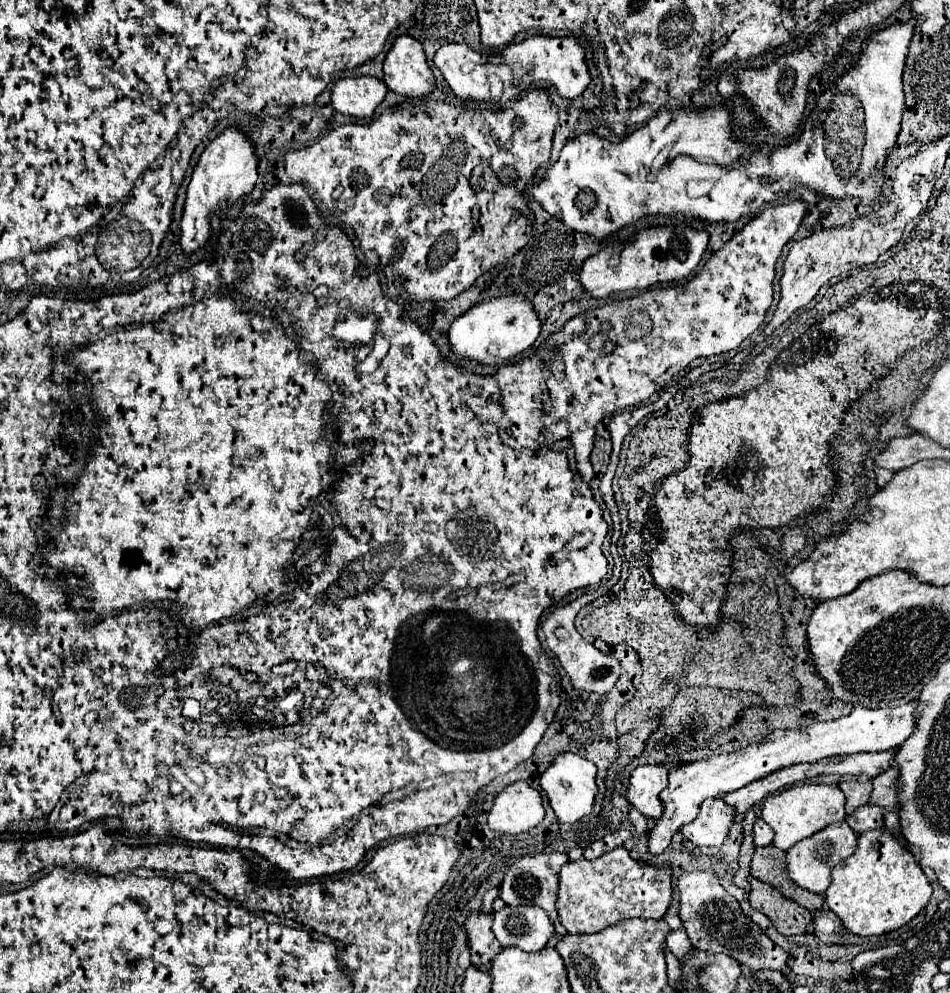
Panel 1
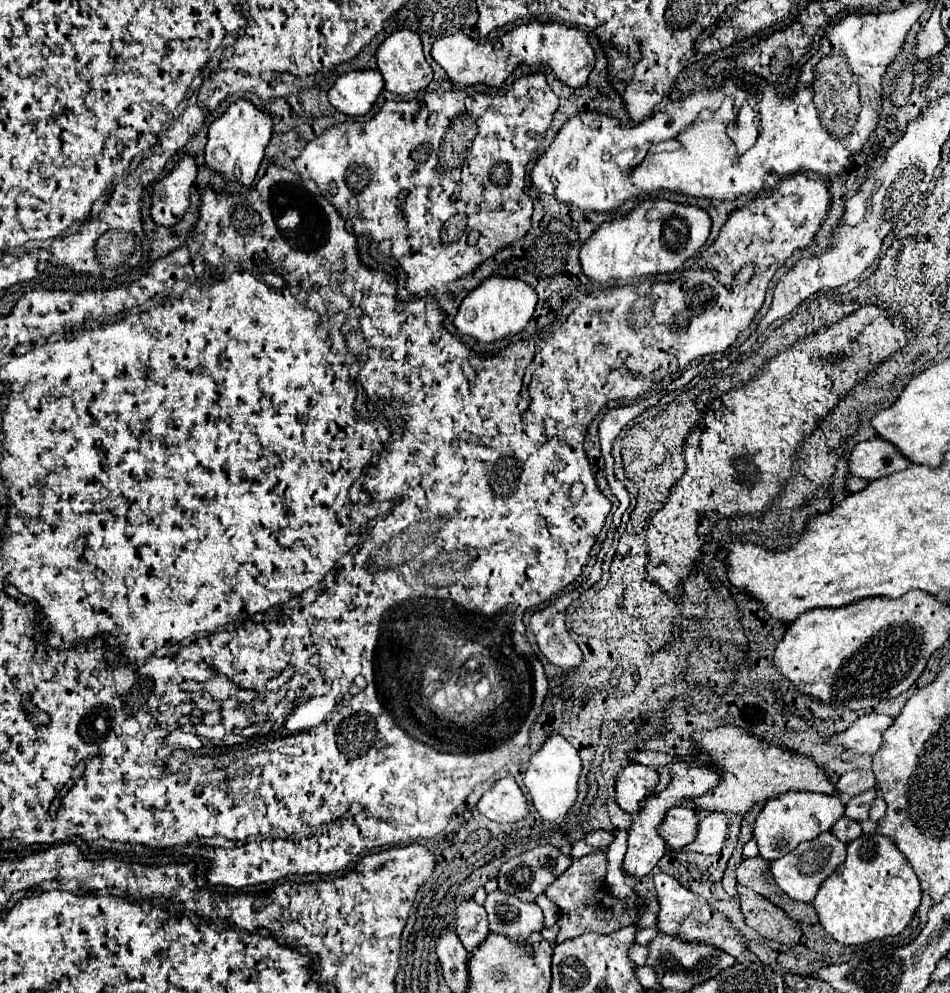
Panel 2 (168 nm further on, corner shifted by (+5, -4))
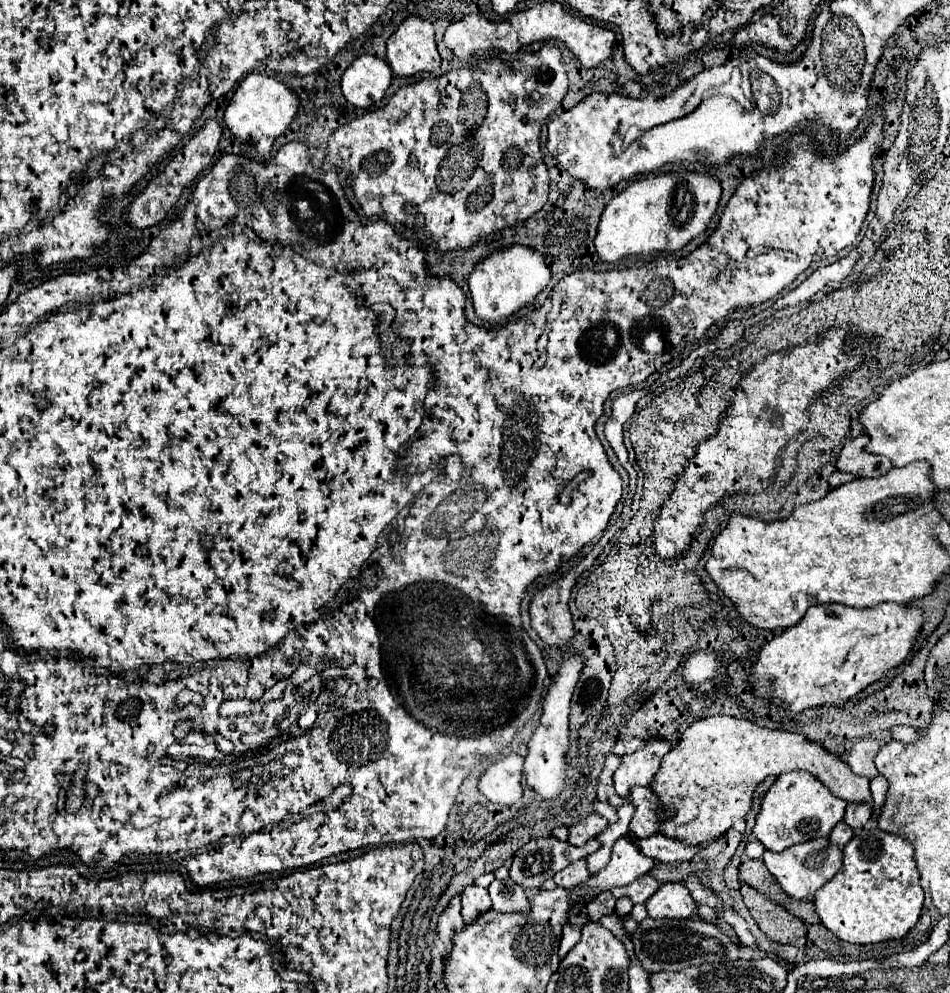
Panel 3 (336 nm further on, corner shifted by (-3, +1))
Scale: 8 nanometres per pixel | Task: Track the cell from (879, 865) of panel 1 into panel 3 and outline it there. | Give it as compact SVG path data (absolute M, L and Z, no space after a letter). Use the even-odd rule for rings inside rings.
M862 828L854 832L852 840L844 846L842 854L844 854L842 870L814 894L816 914L820 916L822 924L834 936L850 944L878 944L886 940L904 938L916 926L924 902L924 890L918 884L920 874L916 870L914 852L910 844L902 836L888 834L880 828L872 828L872 830Z

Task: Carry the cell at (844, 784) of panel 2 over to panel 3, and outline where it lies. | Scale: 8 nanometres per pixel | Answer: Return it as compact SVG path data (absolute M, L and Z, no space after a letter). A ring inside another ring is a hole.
M864 738L864 740L858 740L854 744L854 748L850 750L848 754L848 766L854 774L860 774L860 776L866 776L868 780L872 780L874 776L878 776L878 770L874 766L874 756L880 748L880 742L874 740L874 738Z

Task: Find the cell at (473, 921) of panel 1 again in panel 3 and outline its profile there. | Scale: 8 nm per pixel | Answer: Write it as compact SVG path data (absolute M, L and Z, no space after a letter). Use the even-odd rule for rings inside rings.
M470 884L462 892L462 918L466 924L474 922L482 912L488 912L492 906L488 890L476 884Z

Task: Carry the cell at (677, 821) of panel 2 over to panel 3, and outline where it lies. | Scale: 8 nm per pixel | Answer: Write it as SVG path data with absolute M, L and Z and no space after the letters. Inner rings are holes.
M636 786L634 790L630 790L630 798L628 798L636 812L632 816L632 822L628 826L630 834L634 834L636 838L648 838L654 836L658 832L658 816L662 814L662 810L658 810L658 800L654 794L650 794L650 788L642 788Z

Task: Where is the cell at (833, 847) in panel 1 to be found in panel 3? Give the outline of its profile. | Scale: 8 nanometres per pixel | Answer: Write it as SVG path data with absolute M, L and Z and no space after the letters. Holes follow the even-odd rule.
M816 838L802 844L794 844L782 852L764 852L762 856L770 874L778 880L782 890L796 900L812 900L814 892L824 886L842 868L842 850L832 846L828 838Z

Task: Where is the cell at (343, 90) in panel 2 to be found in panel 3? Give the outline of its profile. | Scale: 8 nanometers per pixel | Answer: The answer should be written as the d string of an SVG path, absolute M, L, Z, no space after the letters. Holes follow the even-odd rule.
M372 54L358 56L342 74L342 94L356 108L380 102L392 82L392 68Z

